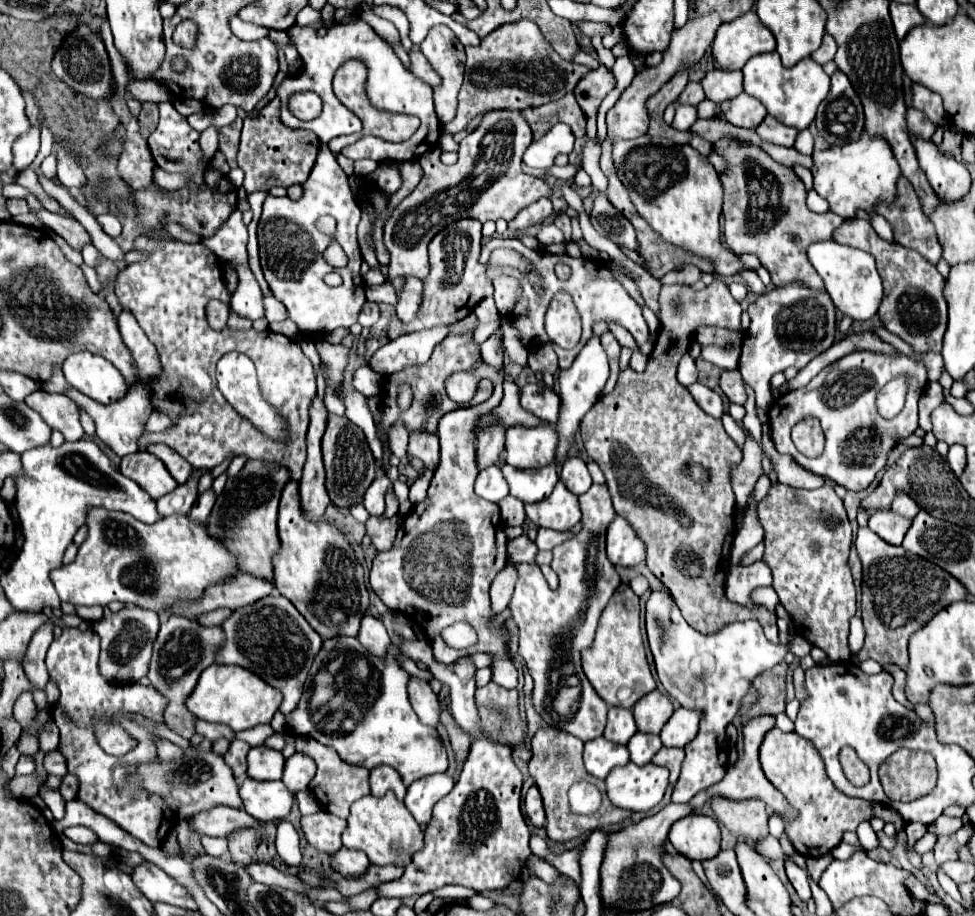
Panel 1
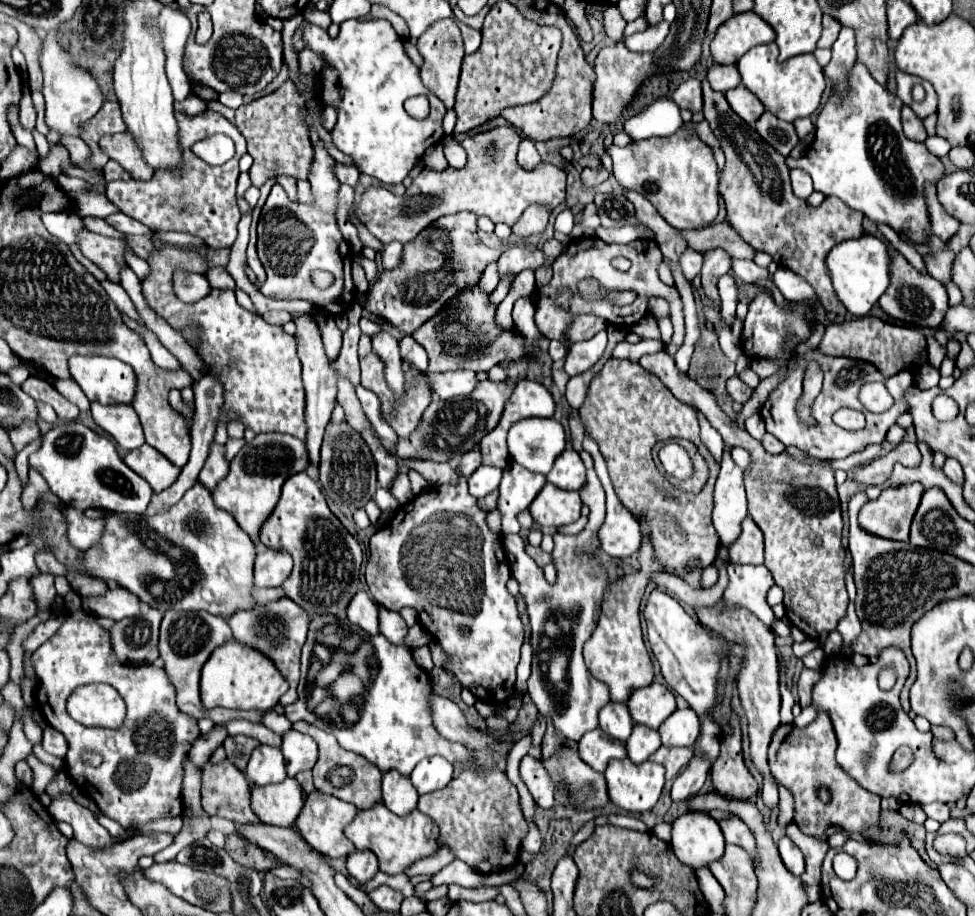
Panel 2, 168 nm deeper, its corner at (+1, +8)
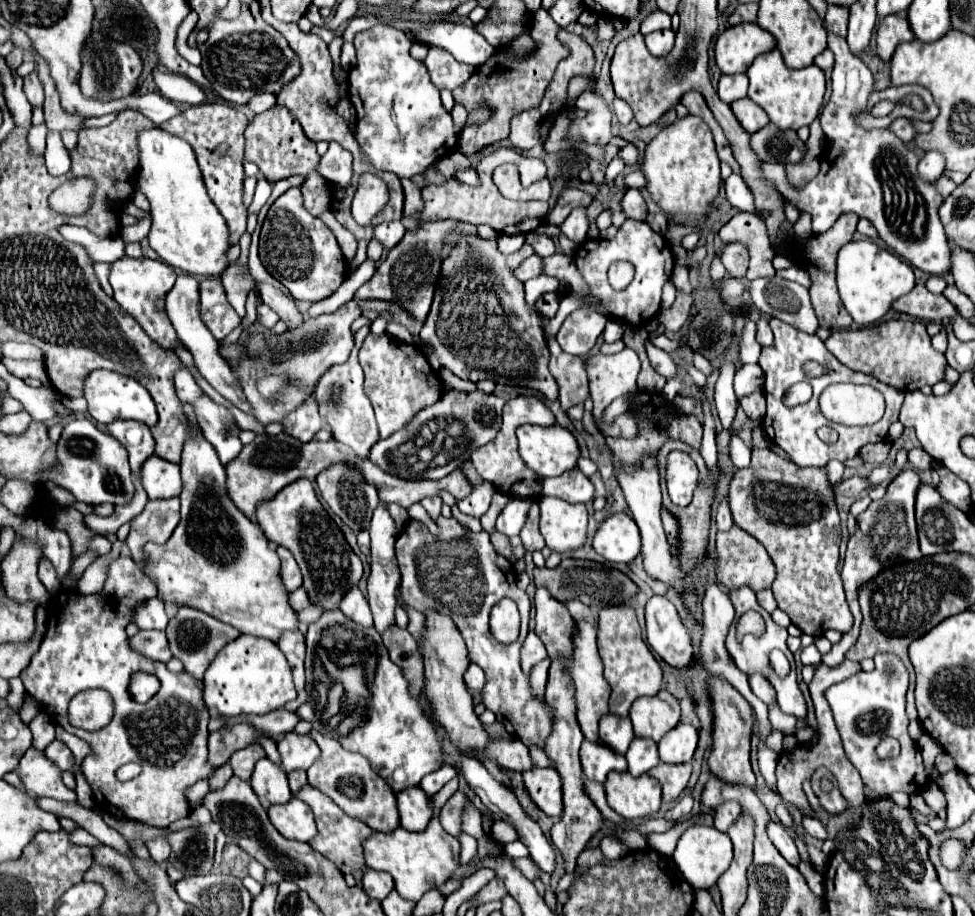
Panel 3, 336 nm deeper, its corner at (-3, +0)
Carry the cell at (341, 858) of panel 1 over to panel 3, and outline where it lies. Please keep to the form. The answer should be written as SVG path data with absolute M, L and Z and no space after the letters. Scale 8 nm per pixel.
M368 868L362 876L362 886L370 898L384 900L388 892L394 888L394 880L388 872L378 872L378 870Z

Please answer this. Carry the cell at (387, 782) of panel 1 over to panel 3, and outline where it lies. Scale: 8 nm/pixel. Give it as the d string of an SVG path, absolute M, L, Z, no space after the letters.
M418 786L400 790L396 792L396 800L398 800L400 826L410 832L422 832L432 818L430 798L424 794L424 790Z

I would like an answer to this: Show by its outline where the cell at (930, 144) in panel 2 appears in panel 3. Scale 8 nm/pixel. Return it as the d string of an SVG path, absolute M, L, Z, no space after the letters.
M932 150L932 152L926 152L924 158L920 160L920 164L918 164L918 172L920 172L922 178L928 178L930 182L934 182L934 180L938 180L938 178L942 176L944 166L946 166L944 156L942 156L940 152Z

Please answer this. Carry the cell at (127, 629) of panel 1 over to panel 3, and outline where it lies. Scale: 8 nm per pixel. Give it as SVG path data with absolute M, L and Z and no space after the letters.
M138 630L130 638L130 646L138 654L156 662L168 662L172 658L166 642L166 634L162 630Z

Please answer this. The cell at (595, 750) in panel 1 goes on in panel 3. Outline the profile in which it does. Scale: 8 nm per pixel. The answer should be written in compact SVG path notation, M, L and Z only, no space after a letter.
M582 742L580 748L580 762L582 762L582 772L588 780L604 782L608 772L618 770L624 772L628 768L628 762L622 754L616 754L614 750L608 750L602 742Z

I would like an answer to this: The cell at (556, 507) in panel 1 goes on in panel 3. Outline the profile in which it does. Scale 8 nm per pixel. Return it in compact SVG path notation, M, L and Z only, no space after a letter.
M540 498L540 532L546 546L556 552L576 550L586 540L588 512L584 504L570 504L560 498Z

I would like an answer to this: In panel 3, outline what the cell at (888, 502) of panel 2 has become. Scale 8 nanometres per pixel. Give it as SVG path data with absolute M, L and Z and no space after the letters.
M904 470L900 472L894 482L888 486L886 496L880 502L872 502L866 512L858 516L858 530L854 536L850 536L844 566L842 566L842 582L846 590L846 598L854 616L854 626L850 632L842 636L838 644L832 646L832 650L822 656L822 662L828 666L840 666L844 662L846 652L856 644L856 638L860 634L860 624L862 624L862 614L858 606L858 596L856 590L874 578L880 570L886 566L892 566L894 562L900 560L916 560L920 558L920 548L918 548L918 536L916 536L916 520L914 520L914 504L916 504L916 490L920 488L920 478L914 470Z

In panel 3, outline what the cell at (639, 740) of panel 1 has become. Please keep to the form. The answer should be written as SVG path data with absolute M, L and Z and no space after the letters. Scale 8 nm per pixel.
M634 738L632 746L628 748L626 760L628 760L628 772L632 776L646 774L650 768L654 768L660 762L658 744L652 742L650 738Z

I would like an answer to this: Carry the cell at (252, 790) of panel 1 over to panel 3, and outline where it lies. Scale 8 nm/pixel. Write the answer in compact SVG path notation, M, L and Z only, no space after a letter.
M290 798L286 804L270 806L268 818L274 824L274 828L288 840L308 842L316 836L312 810L306 802L300 802L298 798Z

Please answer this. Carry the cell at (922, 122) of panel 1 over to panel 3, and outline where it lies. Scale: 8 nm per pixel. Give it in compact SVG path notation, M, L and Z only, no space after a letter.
M896 118L888 128L890 128L900 140L904 140L906 144L914 142L914 138L916 138L916 134L918 134L918 130L914 128L914 124L912 124L908 118Z

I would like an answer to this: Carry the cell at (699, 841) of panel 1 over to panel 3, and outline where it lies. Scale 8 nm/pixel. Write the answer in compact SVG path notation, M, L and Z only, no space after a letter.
M690 826L678 840L678 846L672 854L678 870L690 882L692 888L710 888L716 884L720 874L724 874L732 862L732 842L724 832L718 832L714 826Z

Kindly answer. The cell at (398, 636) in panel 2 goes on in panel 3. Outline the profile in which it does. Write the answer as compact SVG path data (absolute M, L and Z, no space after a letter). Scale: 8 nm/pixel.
M380 504L374 510L372 522L370 522L370 538L372 538L372 572L368 578L368 602L370 602L370 610L374 614L374 628L384 634L386 630L390 630L392 626L396 626L394 620L394 610L398 606L396 602L396 588L400 584L400 570L396 566L396 556L394 556L394 542L396 542L396 524L390 518L390 514L386 514L384 504Z

